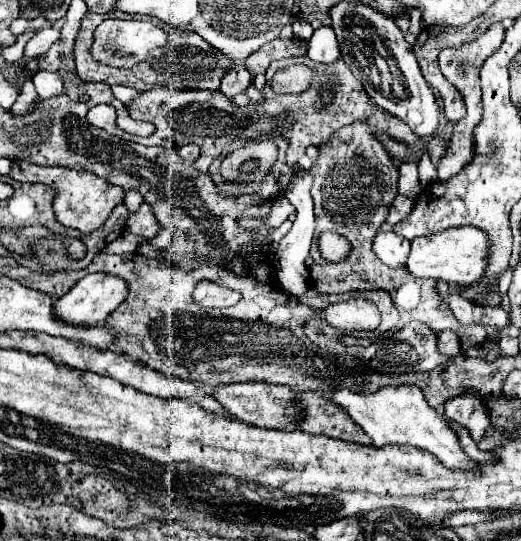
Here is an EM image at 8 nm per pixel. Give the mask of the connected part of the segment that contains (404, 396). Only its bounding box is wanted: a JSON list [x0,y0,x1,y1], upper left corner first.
[329,384,475,468]

